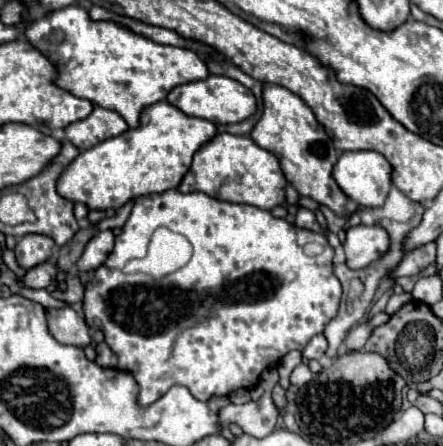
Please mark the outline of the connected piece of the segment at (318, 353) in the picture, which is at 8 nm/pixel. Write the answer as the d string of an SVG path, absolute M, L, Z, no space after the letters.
M317 334L311 338L311 342L307 344L307 348L303 350L303 356L307 360L319 360L327 350L327 338L323 334Z

